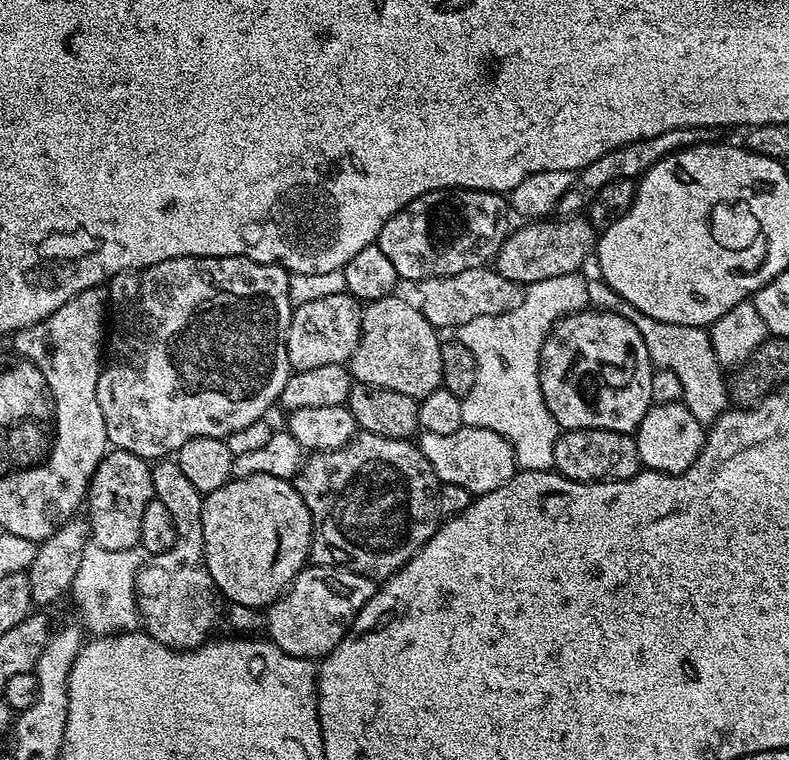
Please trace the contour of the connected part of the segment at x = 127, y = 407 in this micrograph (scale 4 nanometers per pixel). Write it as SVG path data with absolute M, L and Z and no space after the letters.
M183 256L182 258L170 258L166 262L158 262L149 268L141 268L134 272L120 272L116 276L113 276L106 285L108 304L110 305L110 331L106 336L106 359L103 361L100 369L100 377L98 378L98 406L102 410L102 418L106 422L106 434L108 435L109 445L112 448L126 450L130 454L138 454L143 460L155 462L167 457L169 454L179 452L182 446L186 446L186 442L190 442L194 438L202 438L203 436L227 438L230 434L234 434L234 430L242 430L242 426L250 426L250 422L265 419L269 415L268 407L271 404L275 405L279 401L282 394L282 386L286 386L290 375L288 355L286 354L286 334L290 330L294 305L290 297L288 297L289 275L290 273L285 268L281 268L279 264L254 262L245 256Z

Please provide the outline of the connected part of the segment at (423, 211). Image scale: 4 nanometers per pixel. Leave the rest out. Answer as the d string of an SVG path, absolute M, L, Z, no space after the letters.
M439 188L414 198L414 202L394 214L386 226L382 226L378 243L382 254L390 258L401 281L419 282L435 276L462 274L462 270L487 265L495 257L510 231L508 216L510 217L510 205L501 193L483 192L477 188Z

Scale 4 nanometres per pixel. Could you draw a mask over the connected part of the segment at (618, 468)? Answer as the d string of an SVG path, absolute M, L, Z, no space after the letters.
M569 428L561 431L554 446L552 468L567 480L629 480L642 471L635 435L614 430Z

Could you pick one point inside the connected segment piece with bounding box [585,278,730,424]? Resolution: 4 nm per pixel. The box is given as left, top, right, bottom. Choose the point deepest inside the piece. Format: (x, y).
(687, 351)

